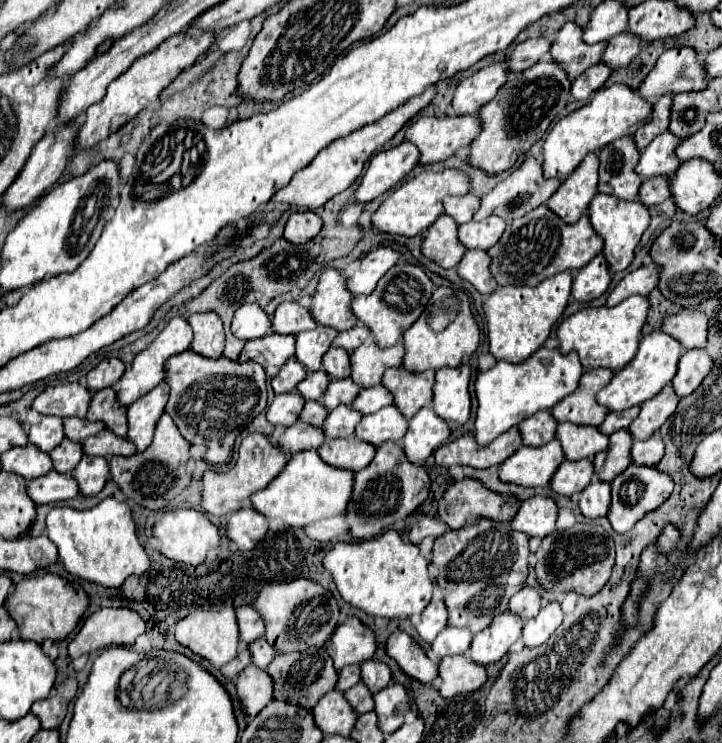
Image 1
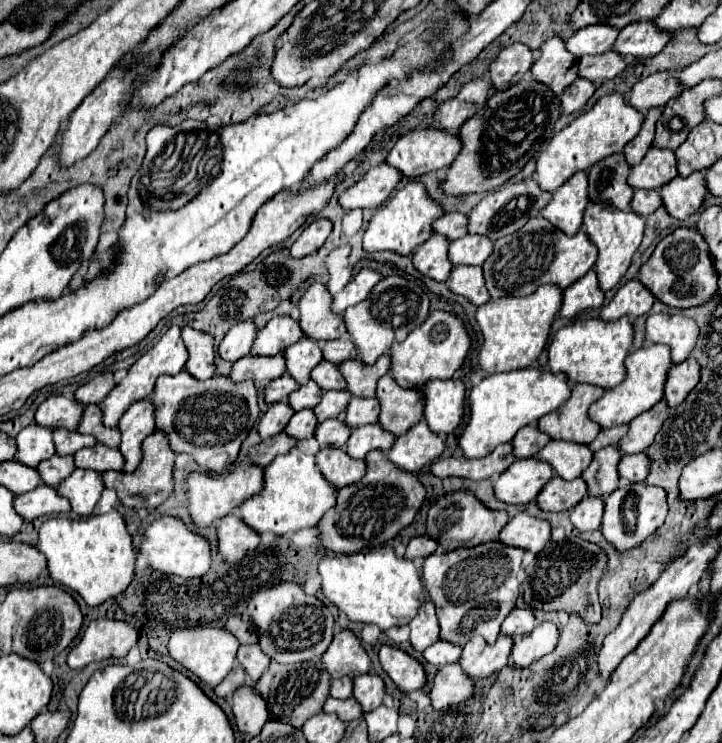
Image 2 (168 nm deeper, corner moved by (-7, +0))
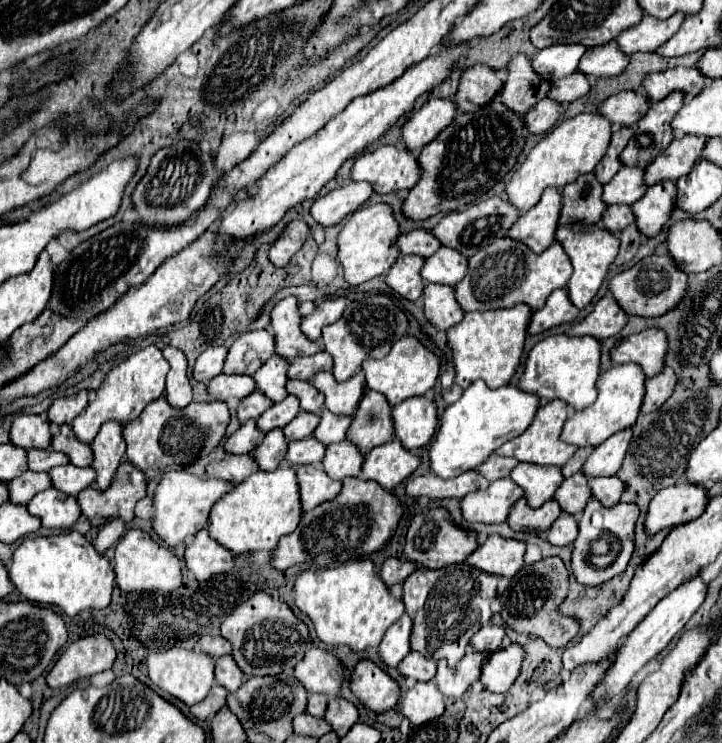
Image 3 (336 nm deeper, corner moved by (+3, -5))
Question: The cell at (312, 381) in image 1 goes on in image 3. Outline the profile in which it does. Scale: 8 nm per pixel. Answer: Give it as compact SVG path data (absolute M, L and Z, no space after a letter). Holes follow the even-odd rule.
M288 395L282 403L274 403L268 411L262 413L262 417L256 421L258 429L268 433L274 427L284 427L284 425L288 425L298 415L298 411L300 411L298 397Z

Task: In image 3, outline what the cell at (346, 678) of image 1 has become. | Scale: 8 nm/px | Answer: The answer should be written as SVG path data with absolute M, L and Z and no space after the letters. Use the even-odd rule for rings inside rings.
M310 693L308 695L308 707L306 707L306 713L310 715L318 715L322 717L326 713L326 707L328 707L328 697L322 695L322 693Z

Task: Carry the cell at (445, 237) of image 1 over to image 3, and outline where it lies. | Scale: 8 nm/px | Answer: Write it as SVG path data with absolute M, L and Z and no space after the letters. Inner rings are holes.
M406 255L400 257L394 267L386 273L386 283L410 301L418 301L424 291L424 279L420 275L424 267L424 257Z

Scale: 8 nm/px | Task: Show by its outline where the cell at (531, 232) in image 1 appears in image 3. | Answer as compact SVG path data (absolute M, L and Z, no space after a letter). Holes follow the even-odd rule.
M500 237L490 243L486 249L480 249L468 261L468 273L462 283L456 285L456 299L464 311L486 311L486 309L500 309L512 307L516 303L526 303L534 311L542 309L548 295L554 289L566 287L572 275L572 263L560 243L554 243L544 253L530 251L528 245Z

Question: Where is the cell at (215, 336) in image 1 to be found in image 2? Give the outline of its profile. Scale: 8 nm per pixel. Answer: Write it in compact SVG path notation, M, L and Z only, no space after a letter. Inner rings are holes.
M184 326L182 340L184 340L184 346L188 348L188 362L186 362L188 374L192 374L200 380L212 378L214 376L214 358L216 358L212 336L198 332L190 326Z

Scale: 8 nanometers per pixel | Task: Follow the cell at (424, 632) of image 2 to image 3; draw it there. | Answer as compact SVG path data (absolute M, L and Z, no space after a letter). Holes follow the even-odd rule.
M404 613L394 627L390 627L380 643L380 657L388 665L398 665L410 653L410 635L414 621L408 613Z

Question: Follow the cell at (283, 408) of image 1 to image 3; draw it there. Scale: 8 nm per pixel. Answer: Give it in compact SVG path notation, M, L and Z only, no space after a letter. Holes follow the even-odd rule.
M250 419L250 421L246 421L234 435L230 435L230 437L224 441L224 447L226 447L226 451L236 453L236 455L240 455L240 453L250 453L250 451L254 451L254 449L258 447L258 443L260 443L262 439L264 439L264 433L258 429L256 421Z

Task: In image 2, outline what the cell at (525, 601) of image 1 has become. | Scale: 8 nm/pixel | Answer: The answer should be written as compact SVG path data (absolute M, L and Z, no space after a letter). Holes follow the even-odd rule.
M514 608L508 614L508 618L502 622L500 632L508 634L508 636L522 636L522 634L528 634L534 628L534 624L536 624L536 620L534 620L532 610L528 610L528 608L524 608L524 610Z

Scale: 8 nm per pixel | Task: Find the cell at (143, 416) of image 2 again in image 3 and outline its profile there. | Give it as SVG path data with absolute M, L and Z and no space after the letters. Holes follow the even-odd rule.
M110 419L106 421L96 439L92 441L92 451L94 451L94 463L92 467L98 471L98 479L96 485L98 489L106 489L112 483L112 477L116 473L116 467L120 465L120 461L124 459L126 453L126 441L124 441L124 427L122 423Z

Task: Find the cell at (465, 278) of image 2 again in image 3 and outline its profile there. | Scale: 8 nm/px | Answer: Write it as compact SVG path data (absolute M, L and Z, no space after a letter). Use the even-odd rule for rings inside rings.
M428 283L424 287L424 313L438 329L450 329L464 317L464 311L456 301L454 287L442 283Z

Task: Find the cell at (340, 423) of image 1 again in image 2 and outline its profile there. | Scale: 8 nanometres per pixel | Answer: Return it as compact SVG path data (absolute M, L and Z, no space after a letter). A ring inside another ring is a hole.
M330 418L328 422L318 424L314 438L318 440L320 448L324 446L332 446L332 448L344 448L350 436L350 428L338 420L338 418Z

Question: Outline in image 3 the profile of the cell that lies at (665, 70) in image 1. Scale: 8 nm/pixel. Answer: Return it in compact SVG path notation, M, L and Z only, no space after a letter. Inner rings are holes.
M622 91L618 95L608 97L600 107L598 113L602 113L612 125L634 125L646 111L650 109L650 99L646 95L636 91Z

